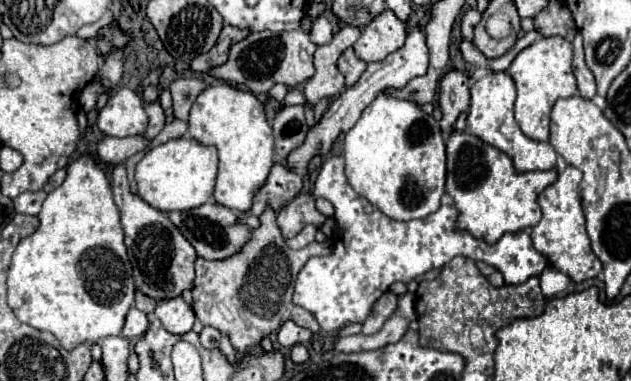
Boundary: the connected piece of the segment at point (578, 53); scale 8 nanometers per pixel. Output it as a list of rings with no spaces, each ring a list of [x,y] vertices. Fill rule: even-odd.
[[[577,34],[575,40],[573,40],[573,72],[575,72],[575,78],[577,78],[577,86],[579,86],[579,96],[591,100],[597,90],[595,90],[595,76],[593,72],[587,68],[585,64],[585,58],[583,58],[583,42],[581,42],[581,36]]]

